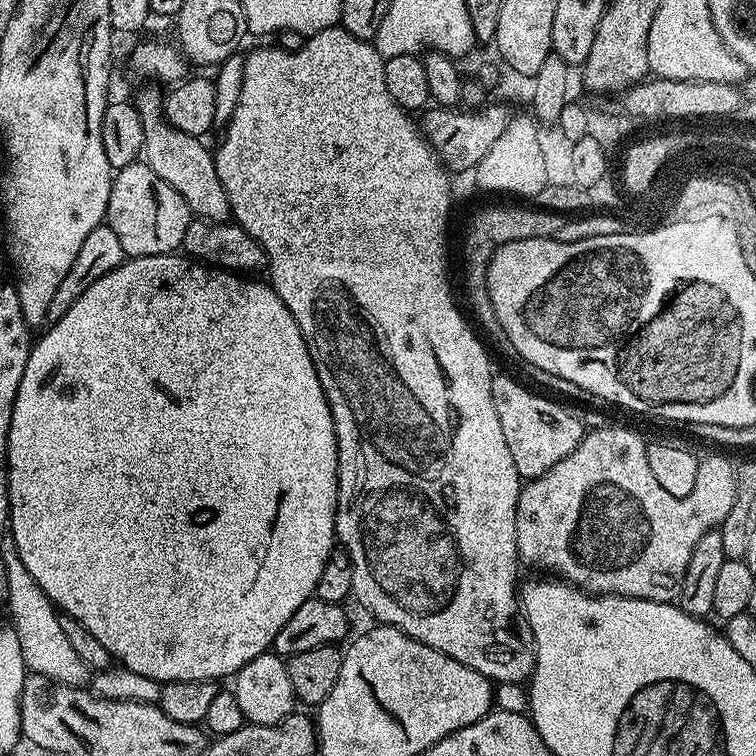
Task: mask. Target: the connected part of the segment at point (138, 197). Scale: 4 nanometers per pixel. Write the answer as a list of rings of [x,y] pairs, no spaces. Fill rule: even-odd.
[[[143,162],[131,164],[119,169],[111,177],[106,223],[114,230],[114,234],[118,234],[118,242],[122,242],[125,257],[166,256],[175,253],[181,247],[187,226],[193,219],[192,211],[186,206],[182,194],[178,194],[174,186],[162,182],[162,178],[158,178],[158,174],[154,174],[154,170],[150,170],[148,164]]]

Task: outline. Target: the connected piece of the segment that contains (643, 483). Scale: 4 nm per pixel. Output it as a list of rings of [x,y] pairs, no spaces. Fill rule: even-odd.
[[[596,428],[585,431],[578,446],[558,466],[546,470],[546,474],[537,480],[529,480],[520,489],[518,506],[516,507],[516,555],[521,561],[533,564],[536,568],[545,568],[545,573],[559,578],[569,584],[575,584],[583,592],[590,592],[602,596],[629,596],[639,600],[653,600],[663,604],[675,601],[682,590],[682,582],[686,578],[686,566],[690,566],[690,554],[694,554],[694,546],[698,546],[698,538],[702,534],[719,529],[726,514],[730,514],[730,506],[734,506],[736,497],[736,464],[728,461],[724,456],[708,456],[700,460],[698,478],[694,482],[694,490],[686,494],[686,498],[674,498],[654,478],[648,461],[648,444],[632,428]]]

